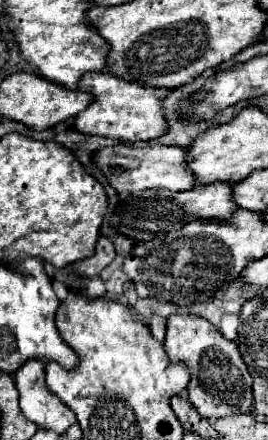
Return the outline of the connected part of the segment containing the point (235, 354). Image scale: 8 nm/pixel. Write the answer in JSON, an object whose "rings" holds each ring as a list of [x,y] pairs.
{"rings":[[[178,313],[170,315],[168,327],[166,327],[164,349],[170,357],[170,361],[184,361],[188,365],[188,369],[190,369],[190,383],[186,387],[188,399],[202,417],[218,419],[218,417],[228,417],[234,413],[252,411],[252,377],[248,373],[248,367],[242,361],[236,343],[224,339],[224,335],[208,319],[202,319],[198,315],[178,315]]]}

